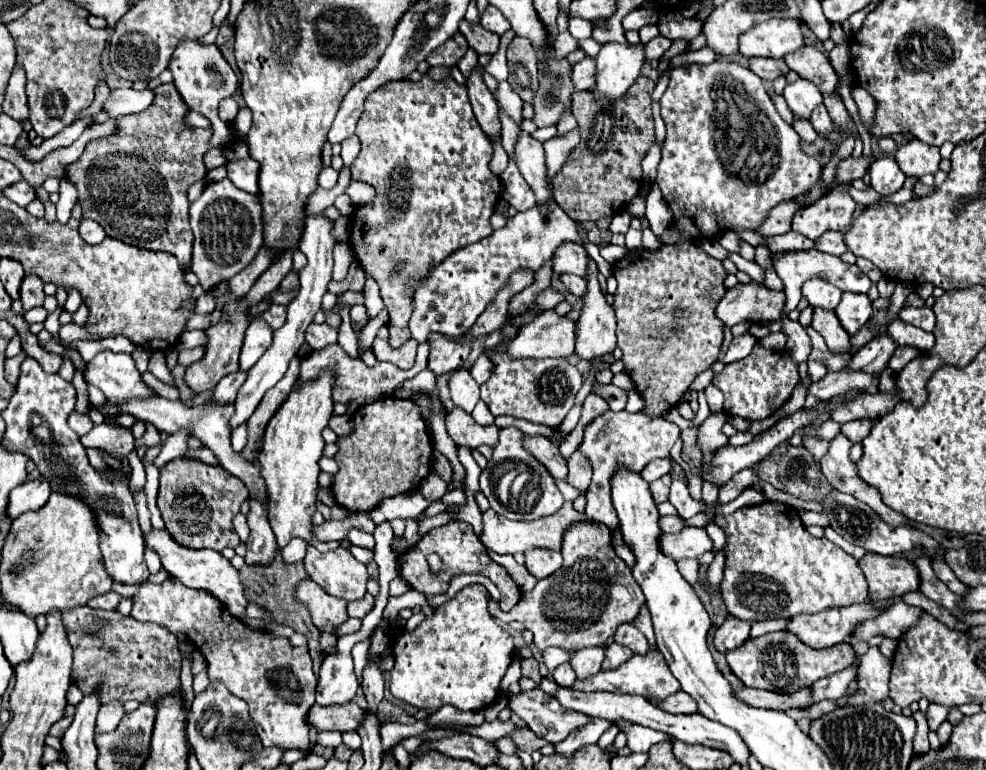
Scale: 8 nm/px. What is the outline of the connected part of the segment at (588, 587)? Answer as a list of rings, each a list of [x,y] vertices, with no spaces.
[[[573,524],[563,536],[563,566],[537,582],[531,592],[525,592],[511,612],[499,610],[495,618],[501,622],[517,620],[525,624],[527,630],[533,632],[533,644],[539,650],[555,646],[571,652],[603,644],[615,634],[619,624],[633,622],[639,608],[645,604],[641,588],[637,588],[627,564],[615,554],[609,536],[611,532],[605,524]]]

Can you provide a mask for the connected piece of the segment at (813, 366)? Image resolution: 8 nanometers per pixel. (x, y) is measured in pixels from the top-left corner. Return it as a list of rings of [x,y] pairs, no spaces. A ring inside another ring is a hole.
[[[807,362],[807,366],[809,366],[809,378],[811,378],[811,382],[815,384],[815,382],[819,382],[823,376],[825,376],[825,372],[827,372],[827,368],[821,364],[821,362]]]

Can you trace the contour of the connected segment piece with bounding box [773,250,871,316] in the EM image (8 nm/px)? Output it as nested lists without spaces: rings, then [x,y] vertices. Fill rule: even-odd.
[[[803,250],[803,252],[787,252],[787,254],[773,254],[773,268],[777,272],[777,276],[783,280],[785,284],[785,296],[787,296],[787,304],[785,304],[785,316],[797,308],[799,300],[801,300],[801,284],[809,278],[821,278],[829,280],[831,284],[835,284],[841,290],[849,290],[849,292],[859,292],[859,294],[867,294],[871,288],[871,280],[857,268],[857,266],[849,266],[845,264],[841,258],[837,256],[829,256],[817,250]]]

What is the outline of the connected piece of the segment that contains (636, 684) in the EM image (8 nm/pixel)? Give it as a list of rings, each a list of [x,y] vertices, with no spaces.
[[[649,650],[645,656],[633,656],[631,660],[627,660],[625,664],[621,664],[619,668],[613,670],[601,670],[595,676],[589,676],[585,680],[575,680],[577,688],[581,692],[613,692],[613,694],[637,694],[637,696],[647,696],[647,698],[657,698],[657,700],[665,700],[669,694],[679,690],[679,682],[675,680],[675,676],[671,676],[663,656],[659,650]]]

